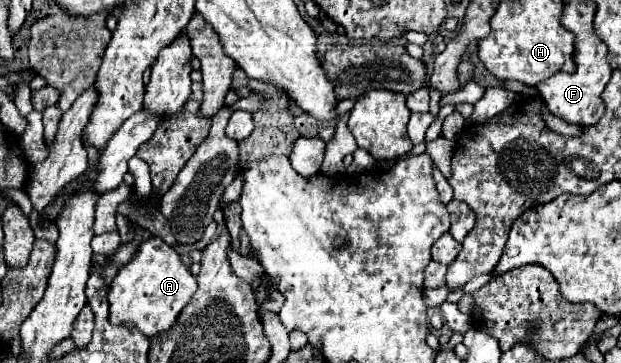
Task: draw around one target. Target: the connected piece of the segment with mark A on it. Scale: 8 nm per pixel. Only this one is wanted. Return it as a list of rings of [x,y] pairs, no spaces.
[[[159,237],[143,241],[135,253],[135,259],[115,275],[109,287],[109,321],[113,325],[125,325],[127,329],[139,329],[145,337],[155,337],[173,327],[179,311],[191,301],[197,291],[197,281],[179,259],[179,255]]]

